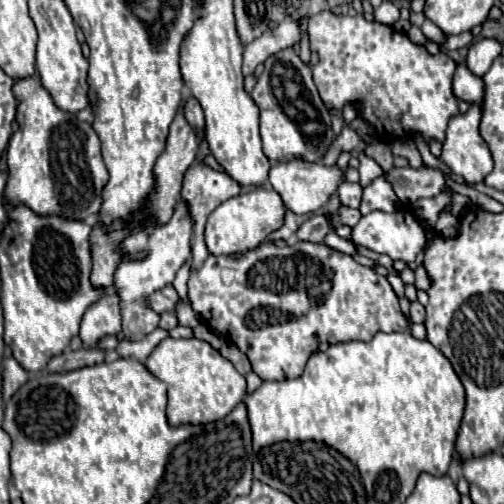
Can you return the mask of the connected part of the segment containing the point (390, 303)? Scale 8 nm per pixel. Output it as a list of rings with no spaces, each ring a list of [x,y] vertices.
[[[264,242],[256,250],[242,254],[240,260],[210,254],[204,264],[190,274],[188,300],[192,310],[200,314],[202,322],[212,332],[228,336],[250,358],[252,370],[262,380],[288,380],[302,376],[308,358],[322,342],[368,342],[376,332],[410,330],[410,320],[400,310],[398,296],[384,276],[354,262],[348,254],[312,242],[296,242],[286,248]]]

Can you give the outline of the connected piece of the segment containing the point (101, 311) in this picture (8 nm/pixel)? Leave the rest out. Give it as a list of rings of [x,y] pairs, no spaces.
[[[104,294],[98,302],[90,304],[80,324],[80,338],[84,346],[94,346],[98,338],[116,334],[122,328],[122,306],[116,294]]]

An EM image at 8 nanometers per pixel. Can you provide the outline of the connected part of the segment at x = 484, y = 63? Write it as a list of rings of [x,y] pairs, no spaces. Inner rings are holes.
[[[482,38],[470,46],[466,64],[476,76],[484,76],[490,70],[492,62],[500,56],[500,50],[502,46],[496,38]]]

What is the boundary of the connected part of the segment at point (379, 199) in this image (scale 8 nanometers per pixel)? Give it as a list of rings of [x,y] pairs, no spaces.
[[[383,173],[364,188],[364,196],[362,196],[362,204],[360,204],[362,214],[368,214],[372,210],[394,212],[394,208],[402,205],[386,179],[386,175]]]

